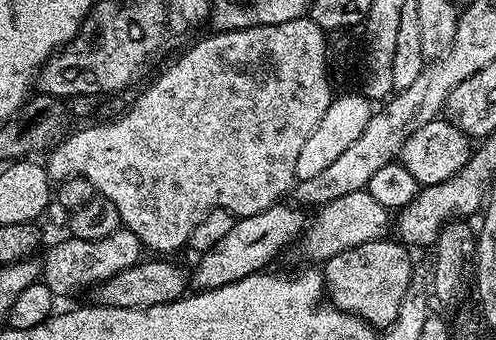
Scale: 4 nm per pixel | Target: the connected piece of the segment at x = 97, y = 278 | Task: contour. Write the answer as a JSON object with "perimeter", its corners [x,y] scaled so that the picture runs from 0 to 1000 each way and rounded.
{"perimeter":[[[252,671],[226,682],[210,706],[161,706],[147,694],[133,694],[127,712],[117,712],[85,771],[83,826],[111,871],[149,865],[155,853],[179,856],[200,841],[210,824],[234,812],[234,800],[250,800],[250,788],[266,788],[288,768],[290,726],[264,676]]]}

